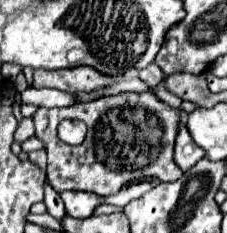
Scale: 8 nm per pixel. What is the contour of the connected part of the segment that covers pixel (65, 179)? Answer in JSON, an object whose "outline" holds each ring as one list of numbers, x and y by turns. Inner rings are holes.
{"outline":[[124,92,66,108,38,108,34,114,34,124,36,138,46,144,48,182,56,192,86,190,98,196,110,196,128,182,138,182,144,178,172,182,184,174,172,158,180,112,162,104,152,92],[64,118,82,120,88,126,84,144,70,146,58,138,56,130]]}

